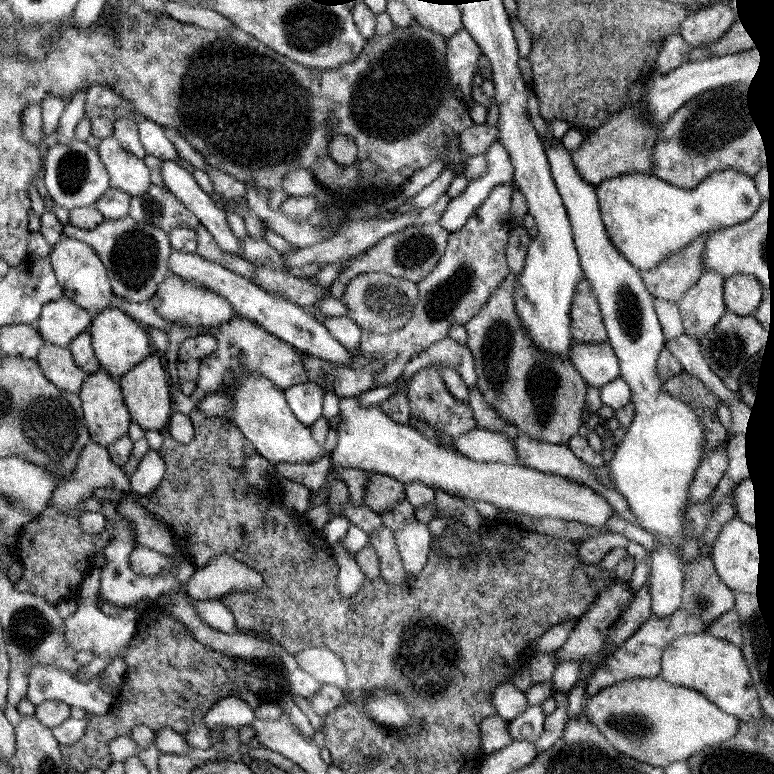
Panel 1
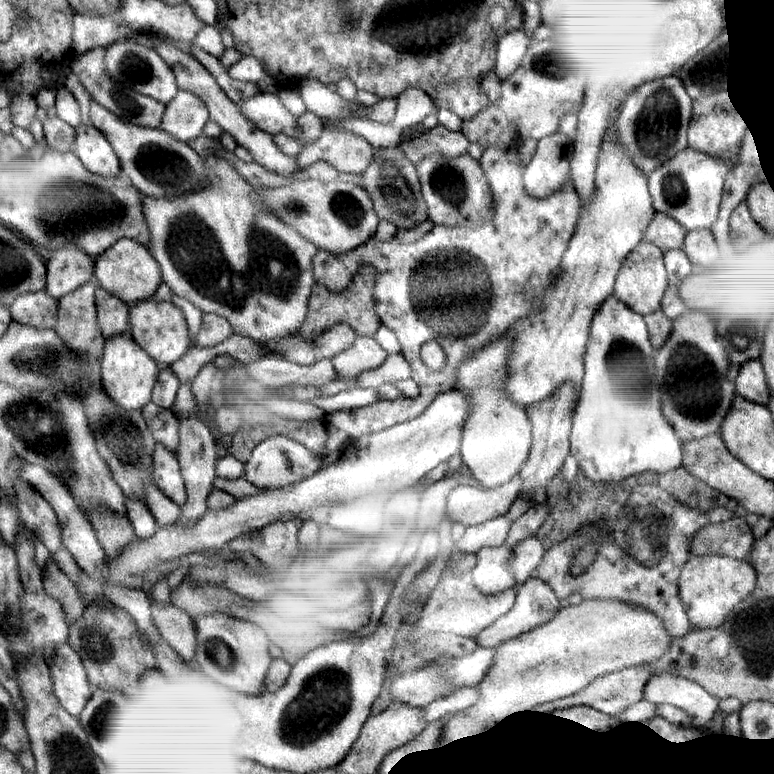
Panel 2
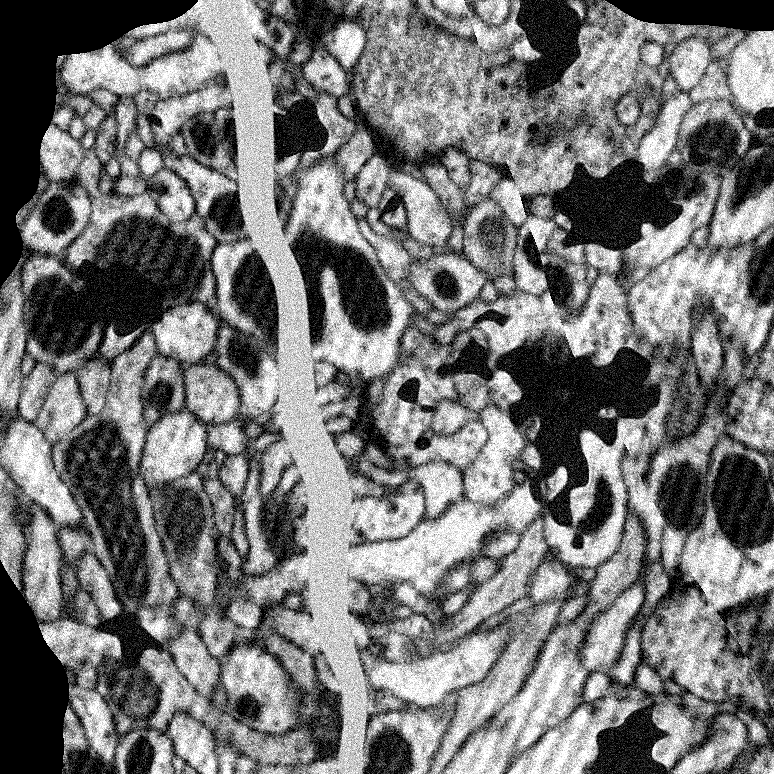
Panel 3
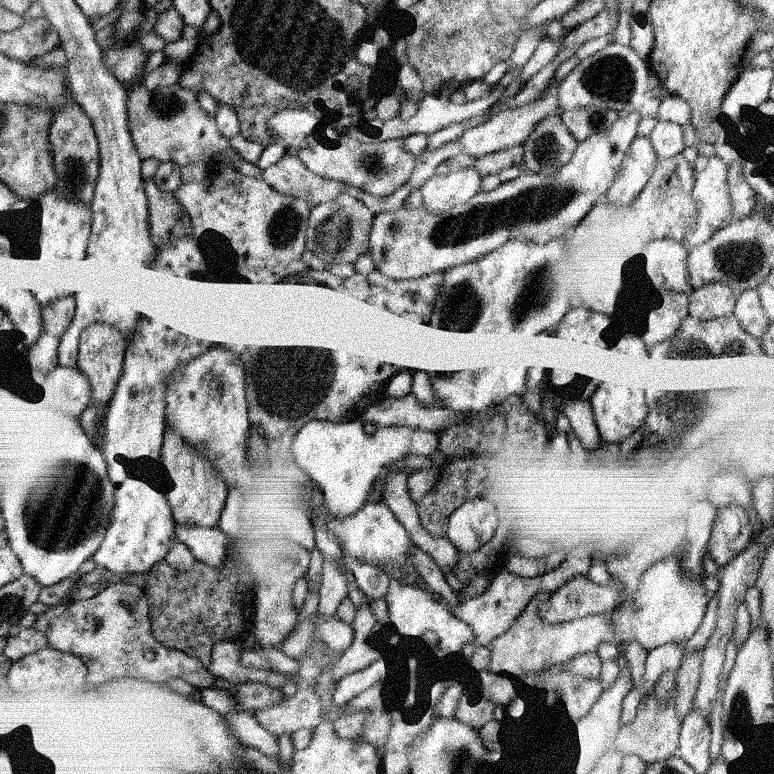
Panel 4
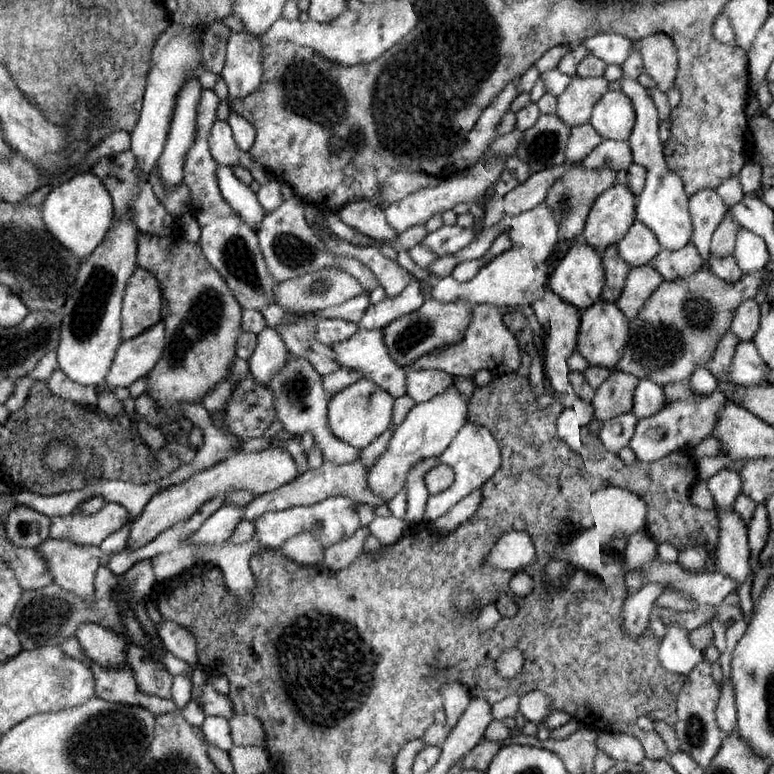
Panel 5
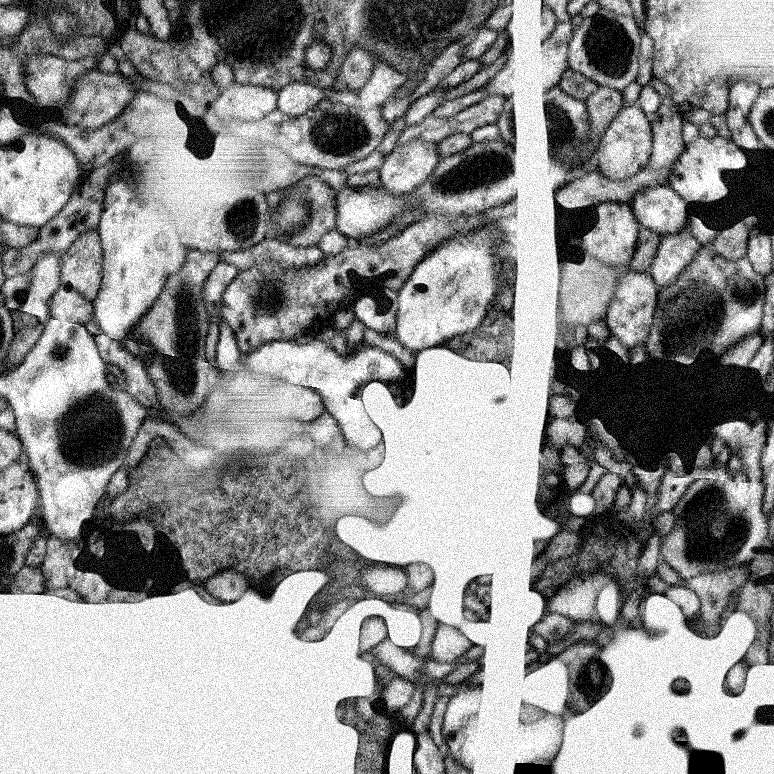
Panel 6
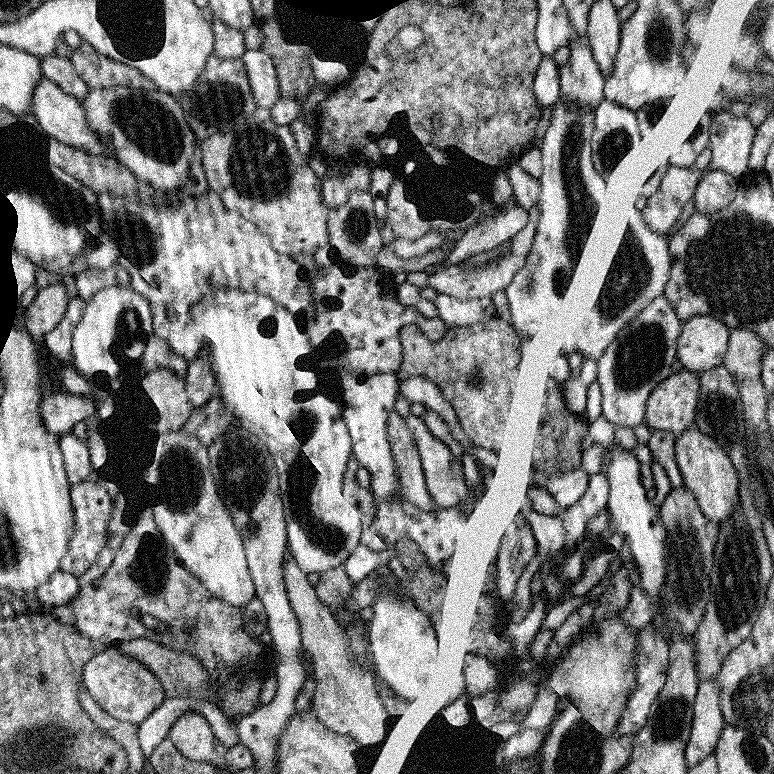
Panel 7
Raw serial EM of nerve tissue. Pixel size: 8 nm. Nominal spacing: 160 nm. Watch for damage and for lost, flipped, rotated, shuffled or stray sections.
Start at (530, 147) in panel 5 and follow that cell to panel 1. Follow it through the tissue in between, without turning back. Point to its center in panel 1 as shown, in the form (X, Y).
(156, 206)

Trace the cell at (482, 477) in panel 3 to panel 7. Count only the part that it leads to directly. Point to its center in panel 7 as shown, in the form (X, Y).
(368, 403)

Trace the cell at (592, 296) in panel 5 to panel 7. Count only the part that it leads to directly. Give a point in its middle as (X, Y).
(703, 342)

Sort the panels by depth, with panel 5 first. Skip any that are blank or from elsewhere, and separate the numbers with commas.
5, 1, 6, 4, 2, 3, 7

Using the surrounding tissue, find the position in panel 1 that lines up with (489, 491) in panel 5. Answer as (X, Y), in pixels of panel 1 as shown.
(239, 517)

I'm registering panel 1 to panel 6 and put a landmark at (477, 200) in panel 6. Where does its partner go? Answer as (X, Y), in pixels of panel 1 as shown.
(201, 304)

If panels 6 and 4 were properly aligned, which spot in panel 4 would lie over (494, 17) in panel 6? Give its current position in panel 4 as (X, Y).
(526, 61)

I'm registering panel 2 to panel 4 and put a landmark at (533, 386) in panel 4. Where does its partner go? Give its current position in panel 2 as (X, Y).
(213, 340)

